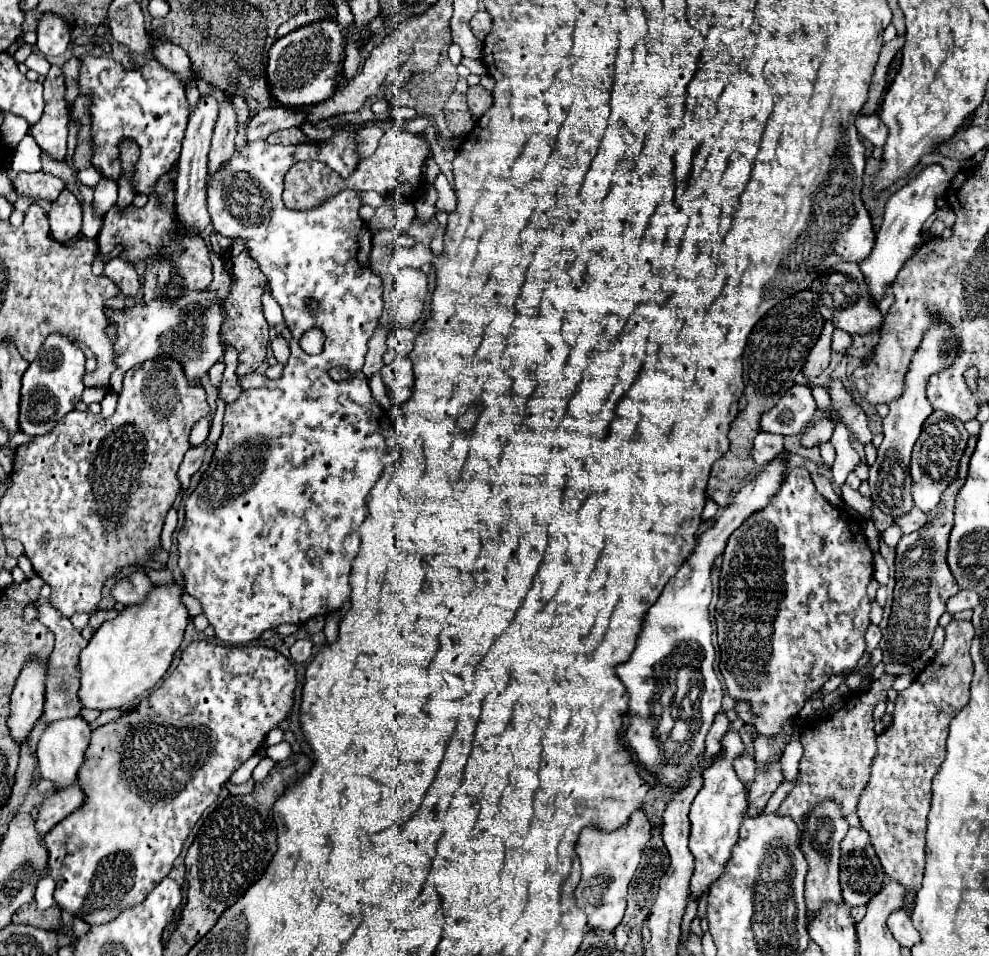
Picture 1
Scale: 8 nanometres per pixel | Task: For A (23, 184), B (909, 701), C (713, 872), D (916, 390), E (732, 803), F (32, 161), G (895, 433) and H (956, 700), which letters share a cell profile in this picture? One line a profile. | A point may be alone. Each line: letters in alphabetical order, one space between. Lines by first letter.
A
B H
C E
D G
F

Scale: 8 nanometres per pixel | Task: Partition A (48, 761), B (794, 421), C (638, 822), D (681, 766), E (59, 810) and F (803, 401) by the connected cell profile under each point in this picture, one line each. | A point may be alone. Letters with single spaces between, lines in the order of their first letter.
A
B F
C
D
E

